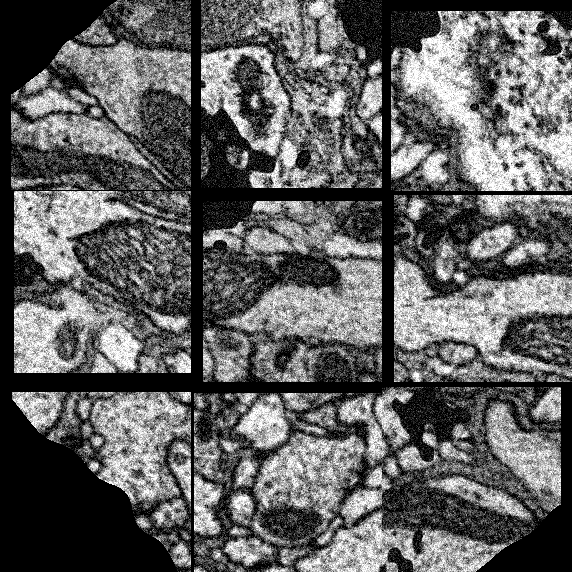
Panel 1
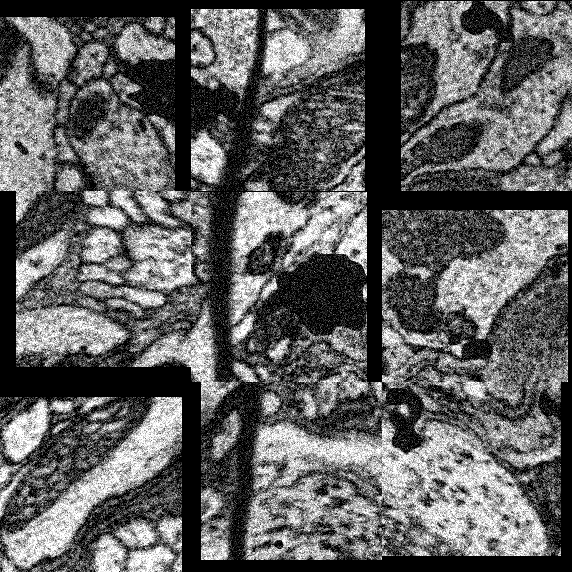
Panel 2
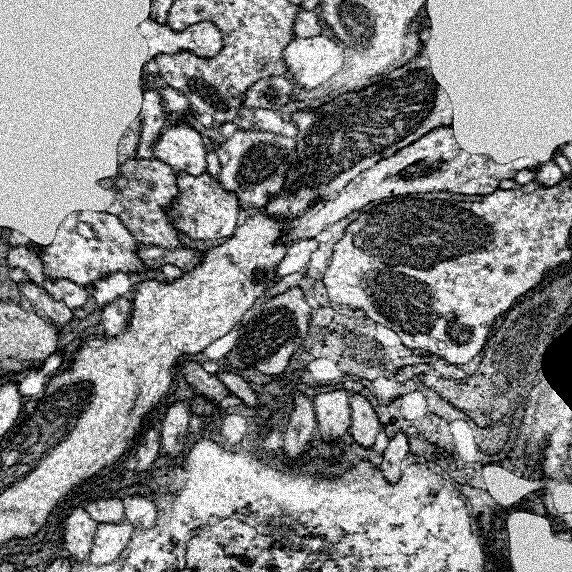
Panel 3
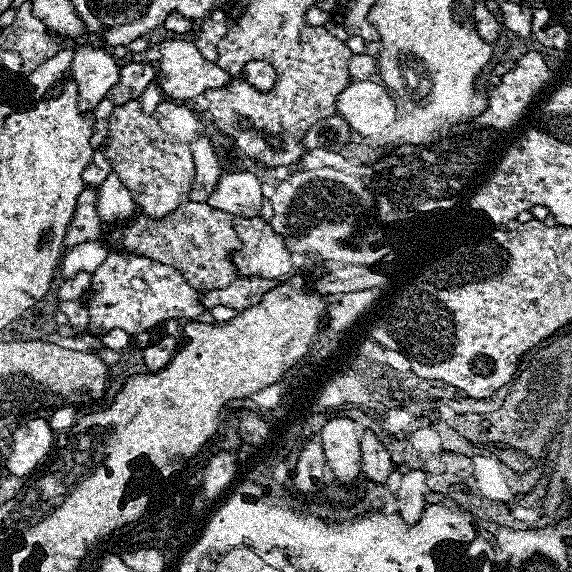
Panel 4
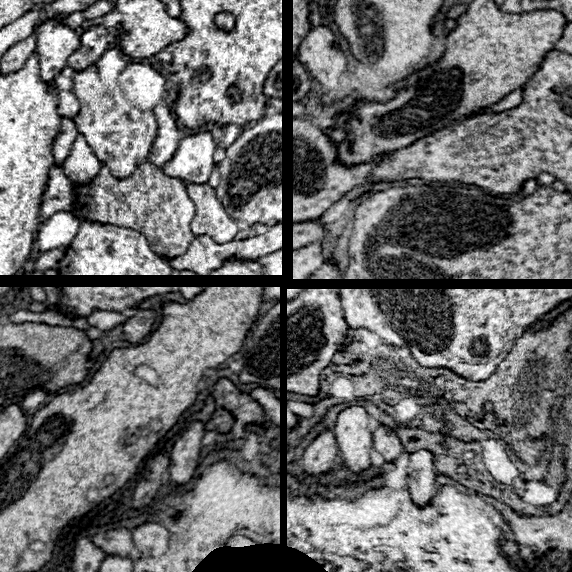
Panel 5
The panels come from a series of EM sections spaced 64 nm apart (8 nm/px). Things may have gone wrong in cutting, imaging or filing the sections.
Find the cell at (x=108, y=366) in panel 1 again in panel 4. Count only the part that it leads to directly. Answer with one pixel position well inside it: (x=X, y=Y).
(x=363, y=66)

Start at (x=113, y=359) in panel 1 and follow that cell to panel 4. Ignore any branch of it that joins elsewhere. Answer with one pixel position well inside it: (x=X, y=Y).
(x=369, y=108)

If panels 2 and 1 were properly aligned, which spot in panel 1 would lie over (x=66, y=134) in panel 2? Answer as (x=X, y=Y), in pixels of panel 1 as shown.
(x=323, y=529)

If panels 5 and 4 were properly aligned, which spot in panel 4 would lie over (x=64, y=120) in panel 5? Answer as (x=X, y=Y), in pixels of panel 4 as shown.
(x=99, y=156)

